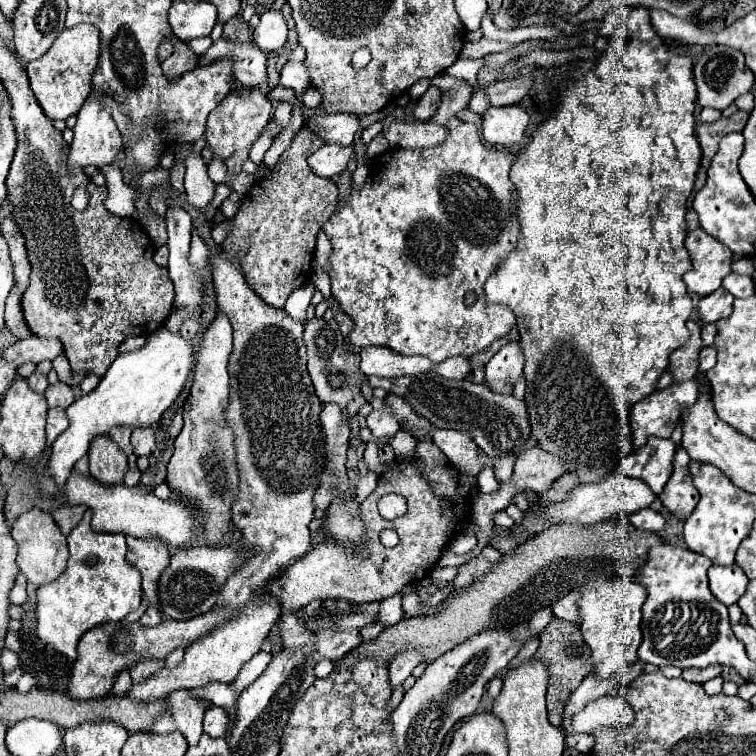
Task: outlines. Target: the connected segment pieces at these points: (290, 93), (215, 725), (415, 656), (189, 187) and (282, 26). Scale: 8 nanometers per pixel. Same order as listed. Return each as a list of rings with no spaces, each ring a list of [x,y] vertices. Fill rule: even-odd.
[[[276,86],[274,90],[270,90],[268,98],[274,100],[274,102],[288,102],[292,106],[297,103],[294,90],[292,88],[284,88],[284,86]]]
[[[212,706],[206,710],[206,716],[204,716],[204,732],[212,738],[222,738],[228,734],[228,728],[230,728],[230,718],[226,714],[224,708],[220,706]]]
[[[406,650],[406,652],[400,652],[392,662],[390,662],[390,686],[392,690],[398,688],[414,670],[414,666],[418,666],[422,662],[422,654],[418,650]]]
[[[194,150],[188,152],[186,156],[186,198],[192,206],[196,206],[200,212],[206,212],[208,204],[214,198],[216,184],[208,178],[206,174],[206,164],[202,162],[202,156],[196,154]]]
[[[264,12],[260,16],[260,24],[254,30],[254,42],[264,52],[274,52],[284,46],[288,36],[286,20],[280,12]]]

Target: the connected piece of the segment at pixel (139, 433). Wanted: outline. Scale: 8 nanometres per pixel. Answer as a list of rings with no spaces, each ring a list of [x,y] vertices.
[[[136,428],[132,432],[132,446],[134,446],[136,456],[150,456],[156,450],[152,428]]]

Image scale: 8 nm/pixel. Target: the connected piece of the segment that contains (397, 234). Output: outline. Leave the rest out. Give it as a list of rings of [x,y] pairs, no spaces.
[[[462,122],[458,128],[450,130],[448,138],[426,150],[390,150],[384,154],[378,162],[378,172],[372,172],[362,186],[360,192],[352,190],[350,196],[344,200],[344,204],[336,210],[336,216],[332,216],[322,228],[326,236],[332,242],[332,256],[330,256],[330,278],[332,278],[332,296],[340,304],[340,308],[354,320],[354,330],[350,334],[350,340],[354,346],[388,346],[398,354],[414,356],[422,354],[428,356],[432,362],[444,362],[452,356],[464,356],[470,358],[476,352],[482,352],[486,346],[490,346],[494,340],[506,336],[516,326],[516,316],[510,308],[498,306],[498,304],[486,304],[484,298],[484,282],[496,268],[502,264],[502,260],[516,248],[518,236],[520,236],[520,222],[518,222],[518,194],[514,184],[508,178],[510,166],[514,162],[516,154],[508,148],[496,148],[486,146],[480,136],[476,124]]]

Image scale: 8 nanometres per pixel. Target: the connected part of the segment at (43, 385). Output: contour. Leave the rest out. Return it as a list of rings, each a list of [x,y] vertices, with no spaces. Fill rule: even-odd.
[[[38,370],[28,378],[28,384],[30,384],[30,388],[32,388],[32,390],[36,390],[36,392],[40,392],[40,394],[44,394],[44,390],[48,388],[46,376],[44,376],[44,374],[40,374]]]

